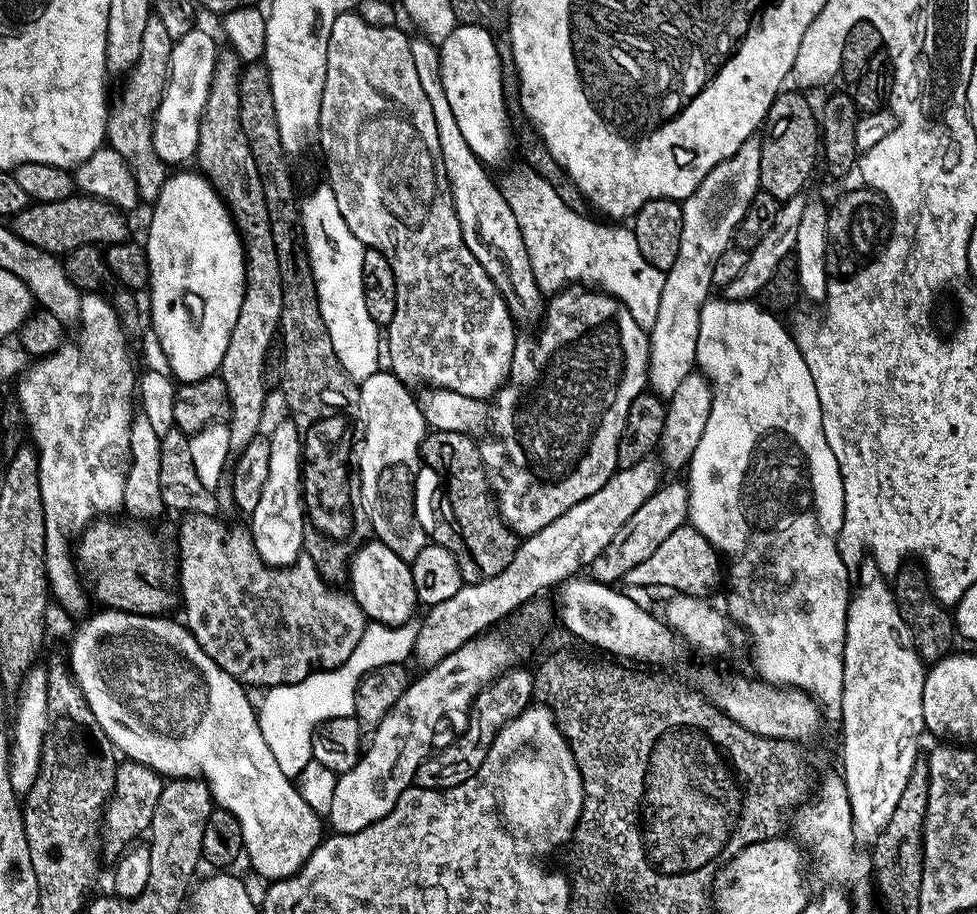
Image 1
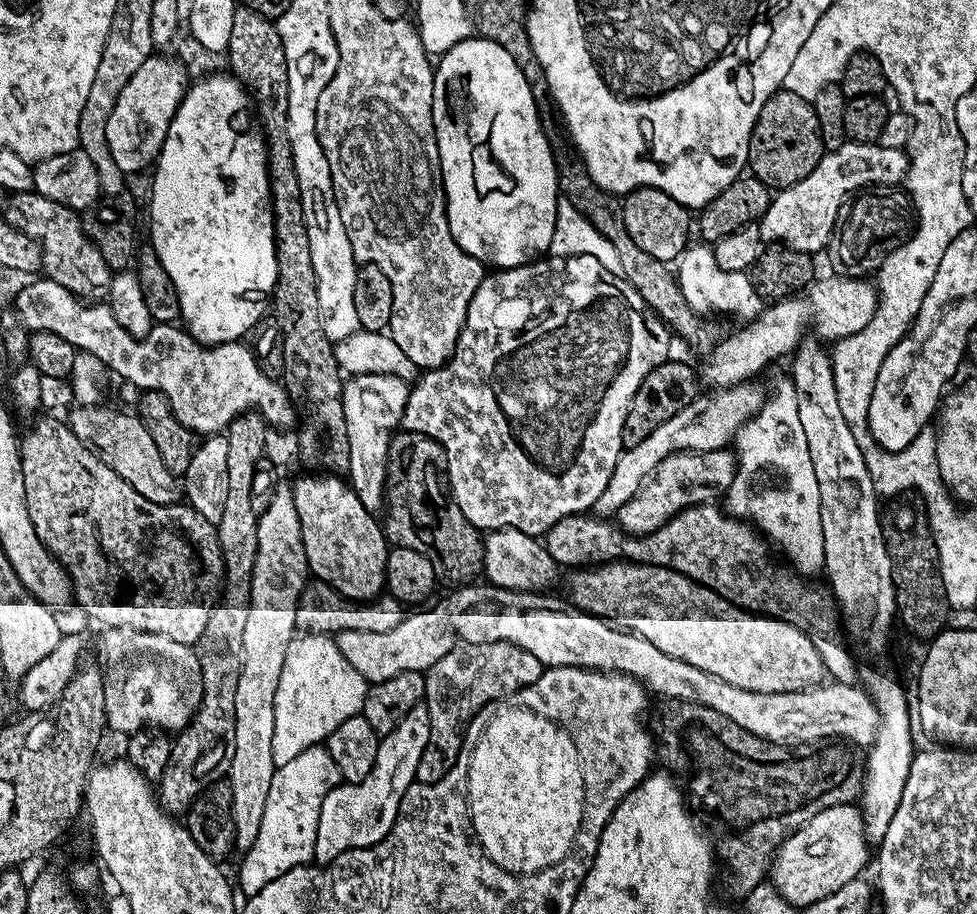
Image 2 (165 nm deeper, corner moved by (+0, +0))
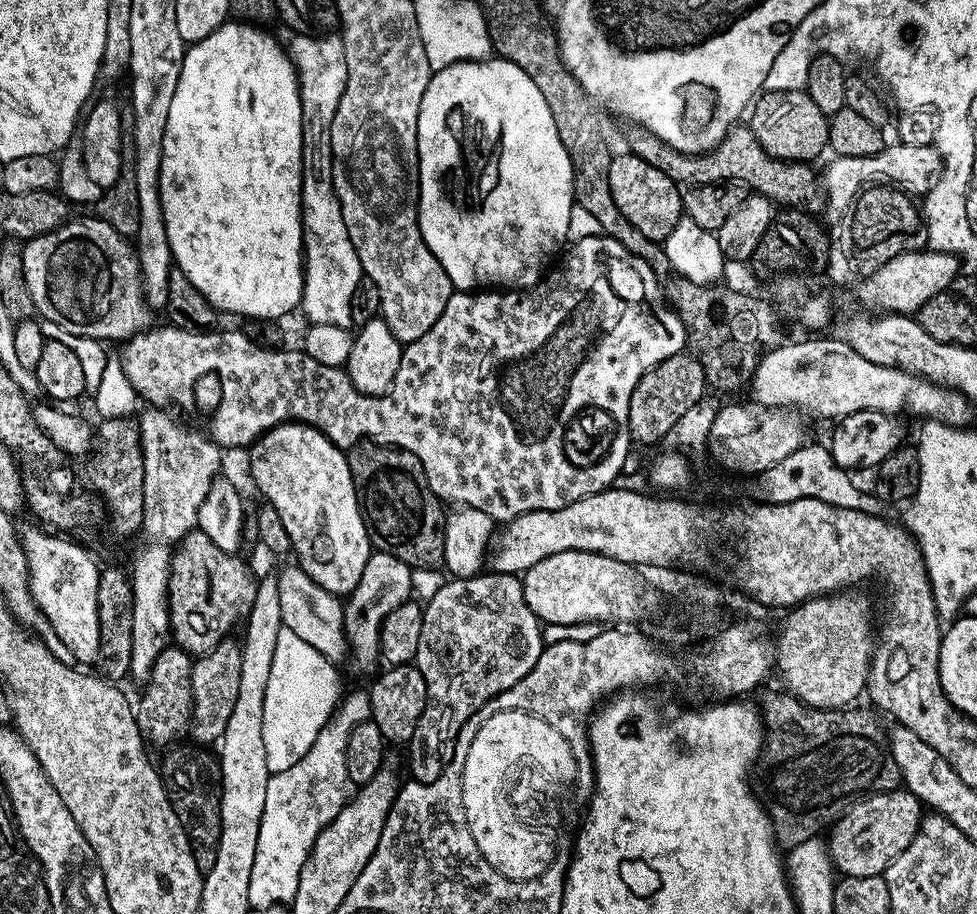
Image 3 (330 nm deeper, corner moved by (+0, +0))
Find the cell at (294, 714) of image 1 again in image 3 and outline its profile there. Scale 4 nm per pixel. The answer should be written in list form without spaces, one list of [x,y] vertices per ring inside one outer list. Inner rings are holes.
[[[281,627],[274,646],[274,662],[270,662],[270,678],[266,678],[266,694],[262,706],[262,742],[266,746],[269,773],[294,766],[314,746],[314,738],[328,724],[342,699],[336,681],[337,665],[327,660],[310,642],[302,642],[294,630]]]

